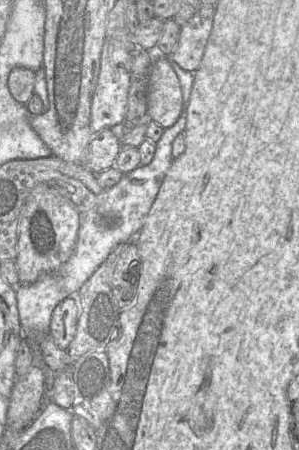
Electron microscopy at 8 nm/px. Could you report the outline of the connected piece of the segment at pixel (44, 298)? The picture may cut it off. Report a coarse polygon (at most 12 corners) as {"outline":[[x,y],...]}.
{"outline":[[173,134],[81,213],[71,257],[16,286],[21,331],[51,401],[40,342],[55,307],[76,296],[115,247],[141,230],[172,165]]}

